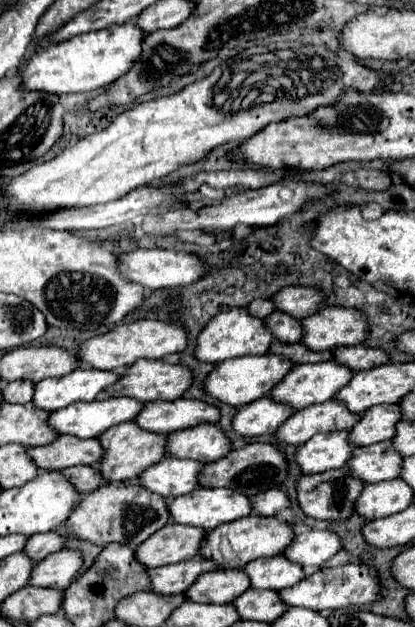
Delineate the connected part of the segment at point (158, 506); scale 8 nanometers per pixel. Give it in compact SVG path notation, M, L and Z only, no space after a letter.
M108 484L82 498L82 502L70 514L66 530L72 538L92 540L96 544L124 542L136 548L166 524L168 524L168 504L164 496L144 490L144 486Z

